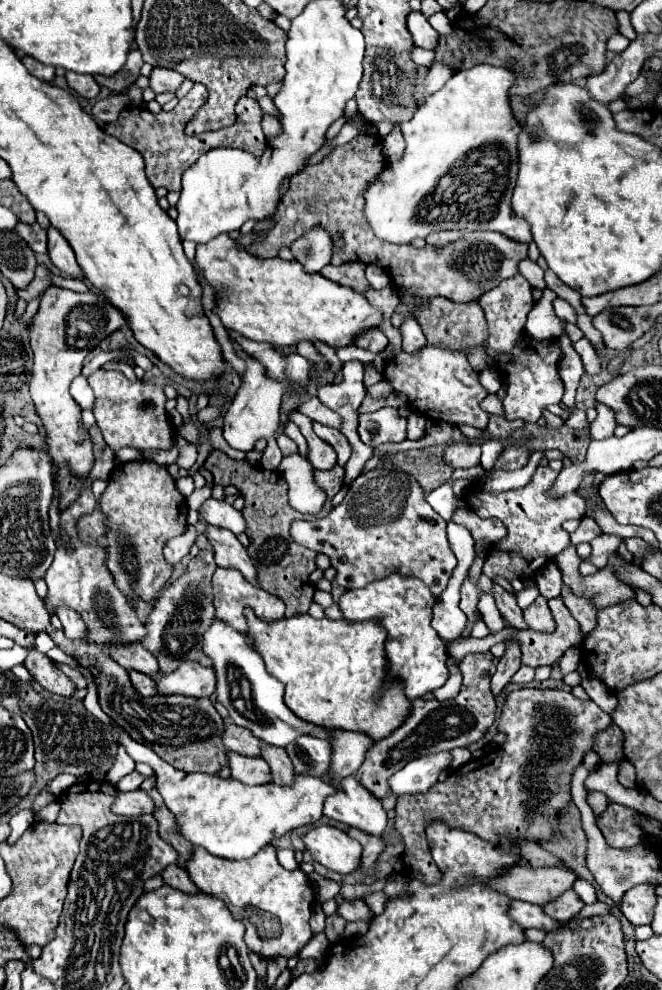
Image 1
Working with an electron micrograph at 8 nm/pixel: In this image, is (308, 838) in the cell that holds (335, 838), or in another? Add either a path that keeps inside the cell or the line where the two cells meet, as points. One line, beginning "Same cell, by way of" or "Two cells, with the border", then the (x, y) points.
Same cell, by way of (319, 845)

